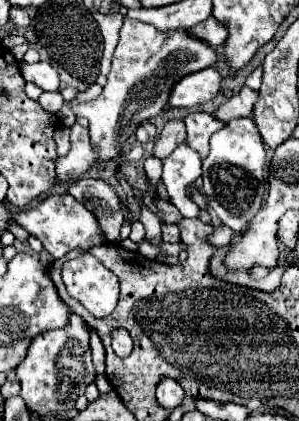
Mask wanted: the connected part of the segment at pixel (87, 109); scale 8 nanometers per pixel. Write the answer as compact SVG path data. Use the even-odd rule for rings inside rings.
M125 18L121 38L113 54L113 66L101 96L89 102L69 102L75 116L89 120L89 138L97 152L93 166L101 168L121 156L123 144L137 126L159 116L169 106L171 88L181 80L181 76L189 76L191 72L199 72L215 64L215 50L209 44L203 44L203 40L191 40L187 30L179 28L179 32L159 32L157 28L151 28L151 24Z

